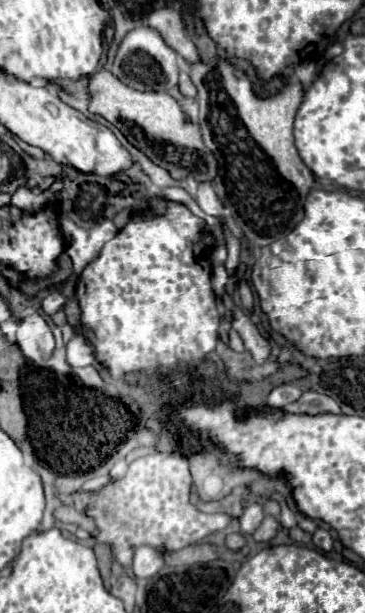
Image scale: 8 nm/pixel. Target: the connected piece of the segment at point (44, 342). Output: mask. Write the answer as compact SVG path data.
M39 312L21 320L17 330L17 344L23 350L23 354L35 364L41 364L53 354L55 338L49 324Z

